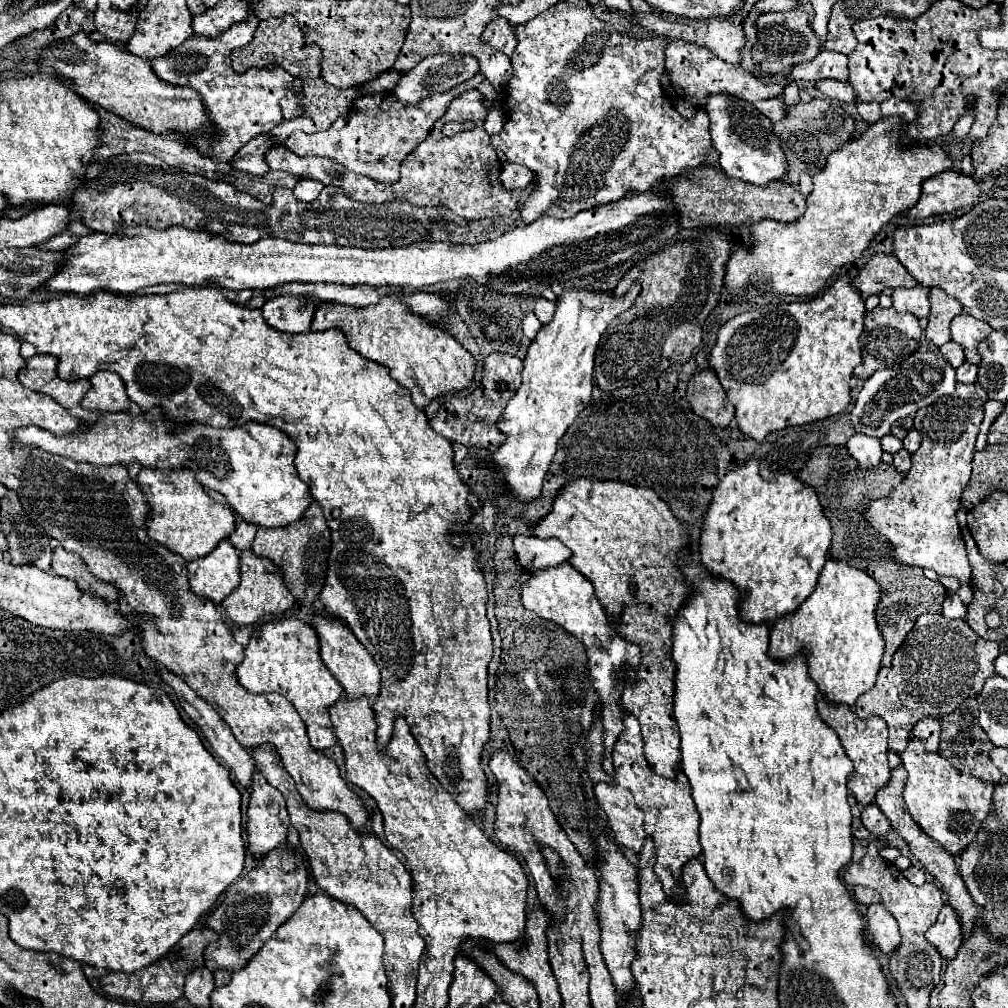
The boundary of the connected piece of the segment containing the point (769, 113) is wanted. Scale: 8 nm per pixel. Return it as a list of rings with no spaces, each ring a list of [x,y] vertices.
[[[770,98],[770,100],[758,100],[758,104],[754,104],[766,118],[770,118],[774,124],[786,114],[784,108],[784,100],[782,98]]]

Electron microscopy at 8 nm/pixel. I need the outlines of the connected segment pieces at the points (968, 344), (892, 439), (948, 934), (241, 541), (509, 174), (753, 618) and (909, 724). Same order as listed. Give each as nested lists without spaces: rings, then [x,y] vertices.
[[[958,314],[952,324],[950,324],[950,332],[952,332],[952,340],[958,342],[964,348],[966,360],[970,364],[980,364],[980,356],[976,352],[976,344],[978,340],[984,340],[990,334],[990,326],[982,320],[976,320],[968,314]]]
[[[886,434],[886,436],[882,438],[882,448],[884,448],[886,452],[896,454],[896,452],[902,448],[902,440],[900,440],[900,438],[896,438],[894,434]]]
[[[950,904],[942,906],[938,920],[926,932],[926,940],[930,940],[944,958],[952,958],[958,952],[962,944],[962,922]]]
[[[242,520],[242,522],[236,524],[236,530],[230,534],[230,542],[234,544],[234,548],[246,550],[246,548],[252,546],[252,540],[254,540],[256,530],[258,530],[256,524],[250,524],[250,522]]]
[[[504,164],[500,178],[506,188],[524,188],[524,186],[536,182],[534,180],[536,176],[532,176],[532,170],[524,168],[520,164]]]
[[[758,460],[740,462],[716,486],[710,510],[704,516],[700,536],[702,564],[714,574],[732,582],[742,592],[742,620],[746,622],[774,622],[784,614],[794,612],[814,590],[818,574],[828,560],[832,528],[824,516],[822,504],[814,488],[798,480],[788,470],[778,472],[774,480],[764,480]]]
[[[942,614],[918,616],[912,632],[896,650],[890,668],[880,668],[872,690],[862,694],[854,710],[860,718],[878,714],[888,724],[888,746],[898,754],[906,748],[910,730],[922,716],[942,718],[964,698],[976,696],[988,676],[994,674],[994,660],[1000,654],[998,642],[976,636],[966,622],[944,618]]]

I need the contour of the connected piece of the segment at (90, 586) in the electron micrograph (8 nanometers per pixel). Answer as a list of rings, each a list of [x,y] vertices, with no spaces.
[[[62,546],[54,550],[52,570],[54,570],[58,576],[66,576],[66,578],[76,580],[78,588],[90,590],[90,592],[106,598],[110,604],[114,604],[114,602],[120,598],[120,590],[118,590],[114,584],[108,584],[108,582],[102,582],[100,578],[96,578],[96,576],[88,570],[88,566],[84,566],[84,560],[82,560],[78,554],[66,552]]]

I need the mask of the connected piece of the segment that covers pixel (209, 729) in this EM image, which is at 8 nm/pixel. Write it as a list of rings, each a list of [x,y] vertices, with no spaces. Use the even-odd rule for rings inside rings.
[[[162,668],[162,678],[174,688],[174,692],[176,692],[176,696],[178,696],[178,702],[180,702],[180,706],[184,708],[184,712],[200,726],[200,730],[204,732],[204,736],[208,738],[208,742],[212,744],[212,748],[214,748],[214,752],[222,758],[222,762],[228,766],[228,768],[232,768],[232,774],[234,774],[234,778],[236,778],[236,782],[242,786],[242,788],[246,788],[246,790],[250,790],[250,786],[252,786],[252,776],[254,776],[254,772],[256,772],[256,768],[254,768],[254,764],[252,764],[252,760],[250,760],[250,754],[246,752],[246,748],[242,748],[238,742],[236,742],[236,738],[234,738],[234,734],[232,734],[232,730],[230,730],[230,726],[220,718],[220,714],[208,704],[208,702],[204,702],[182,678],[178,678],[176,674],[172,674],[172,672],[168,672],[166,668]]]

